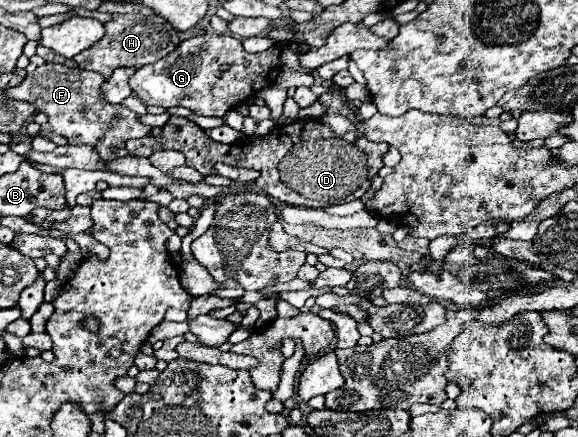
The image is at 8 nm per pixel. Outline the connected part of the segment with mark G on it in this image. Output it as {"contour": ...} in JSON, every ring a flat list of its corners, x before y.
{"contour":[[204,34,202,46,206,46,206,54,168,54,154,64,138,68,130,76,130,86,142,104,162,108,184,106,198,116,224,116,230,108,246,102,250,94,274,84,276,74,280,72,278,46,258,54,248,54,238,38,226,34]]}

